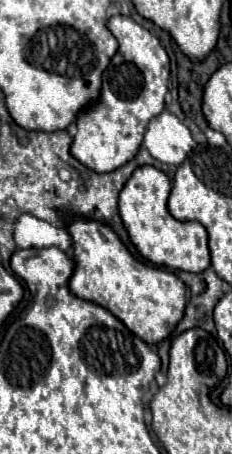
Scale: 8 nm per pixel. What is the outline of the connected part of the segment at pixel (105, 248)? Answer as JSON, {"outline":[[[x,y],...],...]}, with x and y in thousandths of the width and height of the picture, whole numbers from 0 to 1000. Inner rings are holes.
{"outline":[[[332,482],[332,491],[297,491],[289,509],[315,518],[323,570],[323,597],[297,619],[306,645],[478,685],[634,760],[677,760],[720,747],[797,689],[806,659],[789,619],[737,597],[591,575],[453,491],[366,491],[366,482]]]}

